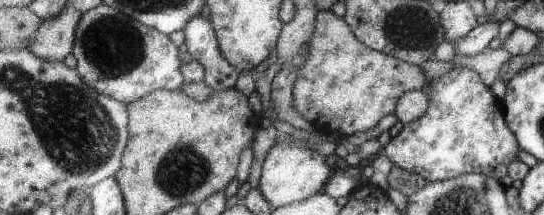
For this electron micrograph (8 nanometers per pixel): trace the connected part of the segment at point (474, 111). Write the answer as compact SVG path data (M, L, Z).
M458 67L446 76L434 80L428 91L431 96L430 110L421 119L407 124L404 132L394 137L388 146L382 147L381 152L394 162L394 166L419 172L430 182L458 178L470 173L492 175L500 165L509 165L518 159L518 152L522 149L518 136L508 124L502 100L484 79L477 70Z

